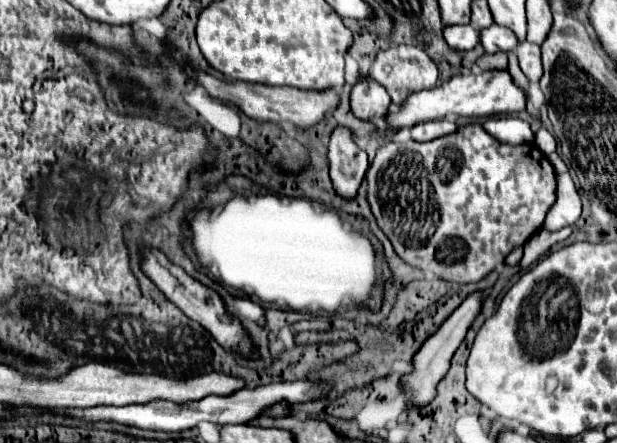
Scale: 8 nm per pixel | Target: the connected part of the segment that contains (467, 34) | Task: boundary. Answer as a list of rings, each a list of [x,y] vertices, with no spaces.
[[[454,26],[454,28],[444,28],[444,38],[448,46],[456,50],[472,50],[480,42],[480,30],[474,26]]]

